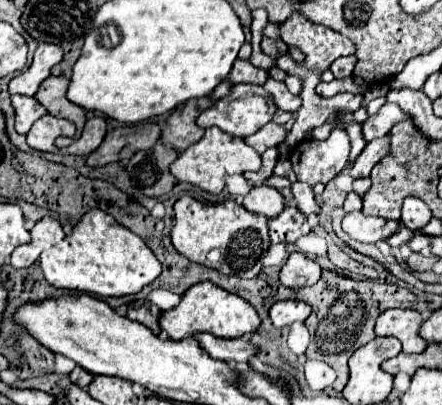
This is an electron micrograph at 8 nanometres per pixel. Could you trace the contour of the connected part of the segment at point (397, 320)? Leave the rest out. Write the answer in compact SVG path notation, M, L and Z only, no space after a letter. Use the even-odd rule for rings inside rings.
M388 309L376 321L378 337L396 337L402 341L404 353L422 353L426 349L426 341L420 337L422 315L412 309Z

